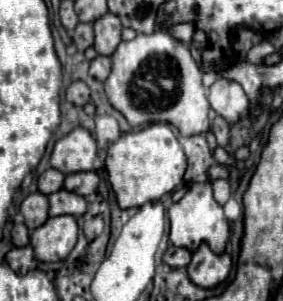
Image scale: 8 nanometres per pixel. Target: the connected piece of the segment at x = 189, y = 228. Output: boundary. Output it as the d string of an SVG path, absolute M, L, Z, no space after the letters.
M210 181L194 183L178 203L172 203L172 207L168 209L168 217L170 217L170 241L176 247L186 247L194 251L202 241L206 241L212 247L212 251L216 253L224 251L226 241L230 237L230 227L228 219L222 213L222 207L212 197Z

